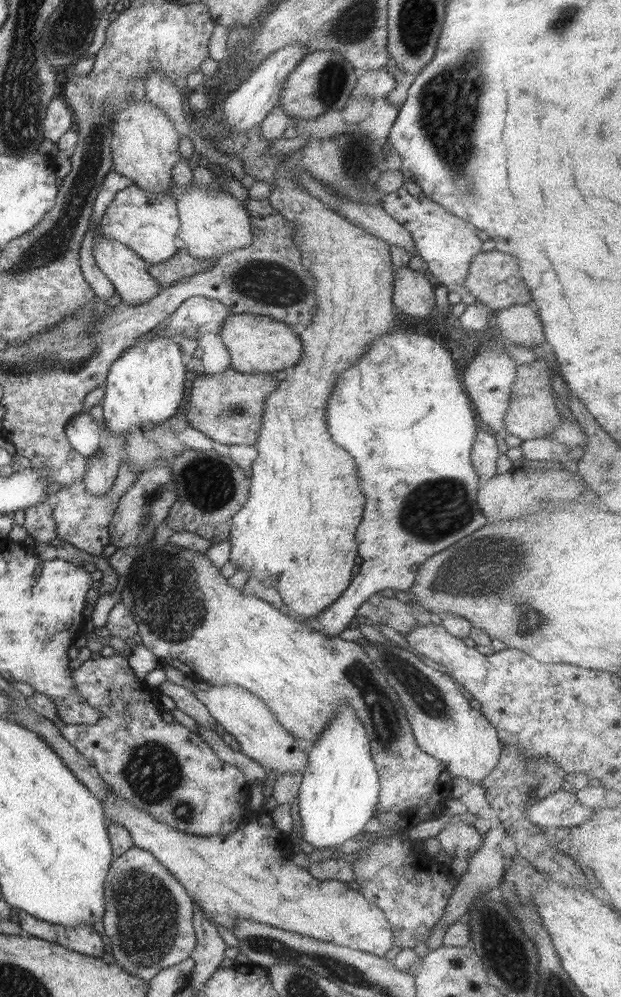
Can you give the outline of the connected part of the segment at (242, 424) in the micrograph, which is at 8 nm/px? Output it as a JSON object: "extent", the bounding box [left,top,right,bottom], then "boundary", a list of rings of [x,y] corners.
{"extent":[188,367,278,450],"boundary":[[[229,367],[219,374],[199,374],[192,382],[189,395],[188,424],[220,443],[222,450],[232,444],[254,445],[261,428],[265,399],[278,383],[272,374],[239,374]]]}

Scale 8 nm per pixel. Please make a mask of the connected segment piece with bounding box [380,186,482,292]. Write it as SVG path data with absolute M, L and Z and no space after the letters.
M404 186L383 195L380 205L387 216L398 222L411 235L416 254L424 260L424 271L431 273L436 282L448 292L464 284L471 258L481 253L482 241L475 236L477 230L472 224L451 215L425 196L414 197L407 193Z

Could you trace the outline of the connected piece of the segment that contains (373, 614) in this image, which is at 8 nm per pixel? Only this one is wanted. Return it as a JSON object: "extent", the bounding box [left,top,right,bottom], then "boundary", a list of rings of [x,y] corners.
{"extent":[356,593,416,637],"boundary":[[[376,593],[359,606],[356,616],[375,627],[383,625],[392,628],[397,634],[405,637],[416,626],[413,609],[414,607],[399,602],[395,597],[385,598]]]}

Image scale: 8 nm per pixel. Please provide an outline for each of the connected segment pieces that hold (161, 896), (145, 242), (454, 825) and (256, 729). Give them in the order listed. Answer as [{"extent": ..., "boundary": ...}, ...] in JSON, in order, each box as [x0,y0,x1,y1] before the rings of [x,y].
[{"extent":[101,847,196,981],"boundary":[[[132,847],[115,857],[105,875],[104,903],[105,914],[101,919],[103,932],[110,938],[115,963],[125,972],[149,981],[162,968],[177,964],[191,954],[196,941],[192,927],[194,903],[179,882],[150,852]]]},{"extent":[99,184,179,265],"boundary":[[[131,184],[114,194],[99,222],[99,236],[123,244],[139,255],[147,265],[151,265],[171,258],[178,251],[175,247],[175,237],[179,226],[173,195],[147,192]]]},{"extent":[435,820,482,858],"boundary":[[[451,820],[441,831],[435,833],[441,850],[453,858],[470,858],[482,844],[482,836],[473,825]]]},{"extent":[193,684,308,776],"boundary":[[[226,684],[210,686],[203,690],[195,690],[193,698],[199,700],[209,715],[214,718],[220,732],[228,732],[238,742],[238,748],[247,758],[254,760],[265,772],[273,772],[275,776],[301,772],[307,766],[308,745],[304,741],[294,739],[280,724],[273,712],[267,710],[263,700],[249,694],[248,690]]]}]

